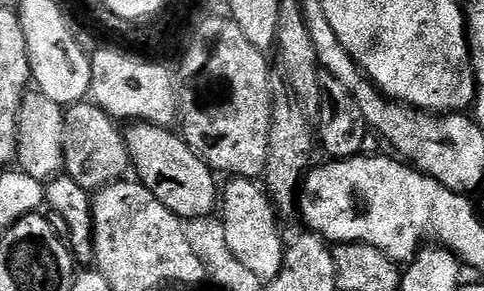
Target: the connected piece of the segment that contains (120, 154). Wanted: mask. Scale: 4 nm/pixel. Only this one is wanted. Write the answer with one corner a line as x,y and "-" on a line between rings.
93,100
78,101
65,110
64,119
64,173
76,179
80,187
97,191
105,185
123,180
131,172
132,162
126,150
123,130

